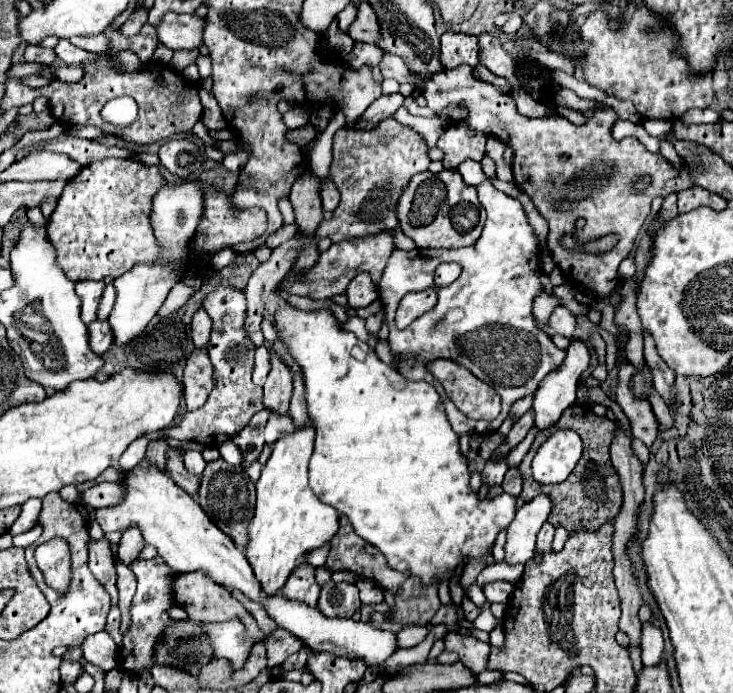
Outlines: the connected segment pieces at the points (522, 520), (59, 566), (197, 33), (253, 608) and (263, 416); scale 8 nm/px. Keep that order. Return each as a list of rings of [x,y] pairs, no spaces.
[[[538,494],[530,502],[524,502],[516,518],[508,526],[508,540],[506,540],[506,562],[510,564],[526,564],[534,556],[536,534],[540,532],[542,524],[548,520],[552,510],[552,498],[548,494]]]
[[[60,538],[48,540],[36,548],[36,562],[38,568],[44,572],[46,582],[58,590],[64,592],[70,582],[70,552],[68,544]]]
[[[166,14],[158,26],[158,40],[172,50],[198,50],[206,18],[196,14]]]
[[[230,590],[232,594],[234,594],[234,598],[238,598],[254,616],[256,616],[256,620],[258,620],[258,626],[264,630],[264,632],[272,632],[272,630],[276,630],[276,624],[268,618],[268,614],[262,610],[262,608],[258,608],[254,602],[250,602],[248,598],[244,598],[240,592],[236,592],[236,590]]]
[[[266,408],[260,410],[260,412],[248,422],[248,426],[246,426],[238,436],[232,438],[232,442],[234,442],[236,446],[240,446],[240,450],[244,452],[244,458],[246,458],[244,466],[248,466],[252,460],[256,460],[256,458],[260,456],[260,452],[262,452],[262,446],[264,446],[262,430],[264,430],[264,426],[266,426],[268,414],[270,414],[270,410],[266,410]]]

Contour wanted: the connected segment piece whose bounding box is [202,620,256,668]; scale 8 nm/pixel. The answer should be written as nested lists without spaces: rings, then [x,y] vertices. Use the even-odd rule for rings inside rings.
[[[240,620],[220,622],[220,624],[202,624],[204,632],[214,638],[214,656],[228,658],[234,668],[242,668],[250,648],[254,646],[254,638],[244,636],[244,624]]]

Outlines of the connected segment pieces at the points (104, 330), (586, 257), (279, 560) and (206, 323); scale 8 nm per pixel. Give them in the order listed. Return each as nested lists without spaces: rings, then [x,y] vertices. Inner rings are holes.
[[[92,322],[88,326],[88,338],[90,338],[90,348],[94,350],[94,354],[104,354],[110,348],[112,342],[112,334],[110,334],[110,326],[108,322]]]
[[[386,54],[380,62],[380,72],[384,78],[394,78],[400,84],[414,84],[416,88],[420,88],[422,96],[426,98],[428,106],[438,114],[442,108],[446,108],[448,104],[466,104],[468,112],[470,112],[470,126],[476,128],[478,132],[490,134],[500,138],[506,146],[510,146],[514,150],[514,160],[512,160],[512,172],[514,172],[514,182],[516,186],[526,192],[534,206],[538,208],[538,212],[548,220],[550,224],[550,232],[556,232],[556,240],[560,240],[560,236],[564,234],[574,234],[578,244],[586,244],[592,240],[600,240],[608,234],[618,234],[618,244],[604,254],[588,254],[584,250],[570,250],[570,276],[574,280],[574,284],[580,284],[596,294],[610,294],[616,290],[618,286],[618,264],[630,254],[630,250],[634,248],[636,236],[640,232],[640,228],[644,226],[648,212],[650,212],[650,204],[656,196],[668,196],[672,192],[682,192],[688,190],[690,186],[694,186],[694,180],[690,176],[690,166],[686,166],[686,162],[682,162],[680,168],[674,168],[672,162],[668,162],[662,154],[654,154],[654,176],[652,176],[652,152],[646,150],[646,146],[636,140],[636,138],[624,138],[624,140],[614,140],[610,130],[614,120],[618,120],[618,114],[614,110],[596,110],[592,118],[588,118],[588,122],[584,126],[576,126],[572,122],[568,122],[566,118],[528,118],[522,116],[516,108],[516,102],[510,94],[500,94],[494,84],[478,80],[474,76],[474,66],[468,64],[460,64],[452,70],[444,70],[438,72],[430,78],[420,78],[414,72],[410,72],[406,68],[406,64],[402,62],[402,58],[394,56],[394,54]],[[560,154],[568,154],[570,160],[562,162]],[[638,174],[650,174],[652,176],[652,184],[646,192],[636,194],[630,190],[630,182],[634,176]],[[576,218],[584,218],[586,224],[580,232],[574,232],[574,222]]]
[[[308,422],[306,426],[296,428],[290,434],[282,434],[272,446],[272,454],[268,458],[268,462],[262,468],[262,474],[256,482],[256,510],[254,510],[254,518],[250,522],[250,542],[246,548],[246,558],[250,560],[250,566],[256,574],[256,578],[260,580],[262,588],[268,594],[276,594],[286,578],[290,576],[290,572],[300,564],[298,558],[304,556],[308,550],[320,548],[324,542],[328,542],[334,532],[338,530],[338,512],[332,506],[322,504],[314,492],[308,486],[308,460],[312,454],[312,444],[314,444],[314,426],[312,422]]]
[[[198,310],[192,318],[192,340],[194,340],[194,346],[206,346],[208,344],[208,336],[210,336],[210,328],[212,328],[212,322],[210,322],[210,316],[204,312],[204,310]]]

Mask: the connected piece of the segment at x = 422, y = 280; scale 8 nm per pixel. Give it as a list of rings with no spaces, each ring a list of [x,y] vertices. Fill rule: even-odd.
[[[488,180],[478,186],[478,198],[486,208],[488,218],[482,236],[474,246],[462,250],[394,250],[384,276],[378,282],[380,302],[386,310],[386,324],[390,328],[388,342],[392,352],[404,358],[400,364],[400,374],[404,378],[414,382],[430,378],[430,372],[426,372],[424,366],[414,366],[414,360],[424,364],[432,358],[448,358],[474,372],[476,378],[494,386],[500,394],[502,410],[492,422],[462,418],[452,402],[444,402],[448,408],[448,420],[458,434],[496,432],[510,406],[518,398],[536,390],[542,378],[556,370],[566,358],[550,336],[538,328],[532,314],[534,298],[544,290],[540,282],[540,244],[520,200],[496,190]],[[442,262],[460,264],[462,274],[452,282],[452,286],[438,288],[438,302],[430,312],[416,318],[406,330],[396,330],[394,314],[402,296],[406,292],[432,288],[434,270]]]

